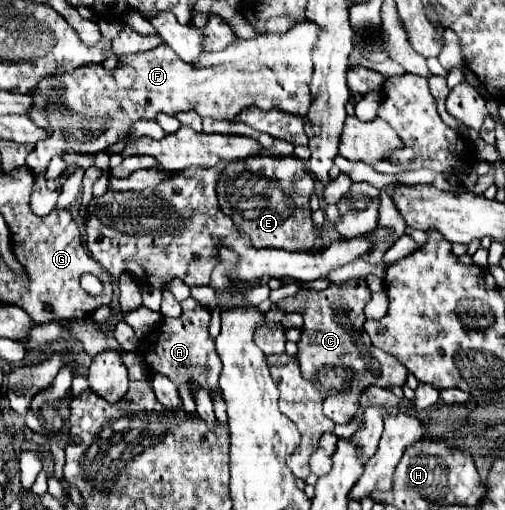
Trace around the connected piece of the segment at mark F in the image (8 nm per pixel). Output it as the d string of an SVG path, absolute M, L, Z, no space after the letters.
M303 21L285 34L263 33L249 41L237 39L233 45L229 45L223 51L203 53L201 59L195 63L185 63L183 59L177 57L177 53L173 53L173 49L169 49L169 45L163 43L151 51L125 57L125 87L137 99L137 109L145 119L155 119L159 111L173 115L177 111L189 111L189 109L195 109L201 117L233 119L241 109L251 105L257 105L259 109L265 109L265 111L281 109L293 115L307 115L311 106L309 86L313 75L311 51L319 33L321 29L317 29L313 21Z

